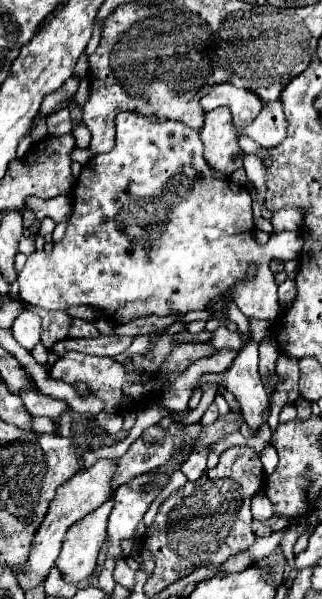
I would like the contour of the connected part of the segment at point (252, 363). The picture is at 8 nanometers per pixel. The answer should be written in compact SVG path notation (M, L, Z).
M251 320L251 340L245 342L245 346L239 350L235 362L223 374L209 374L209 376L203 376L203 380L201 380L201 382L219 382L221 380L223 388L227 388L229 392L235 394L235 398L239 400L243 418L249 426L249 432L259 432L261 426L267 424L267 416L269 416L269 394L263 388L263 382L259 378L259 372L257 372L257 364L259 364L257 348L259 348L259 342L270 333L270 327L271 324L268 321Z

